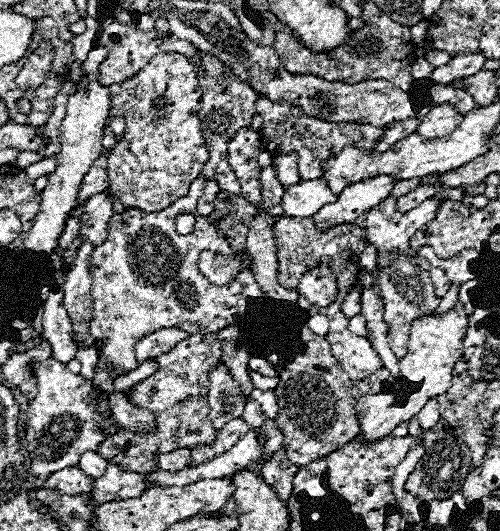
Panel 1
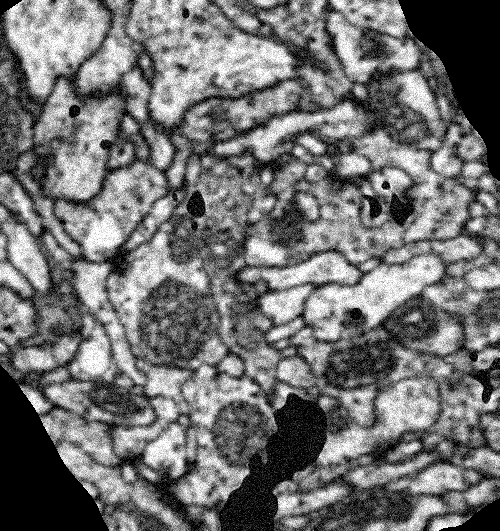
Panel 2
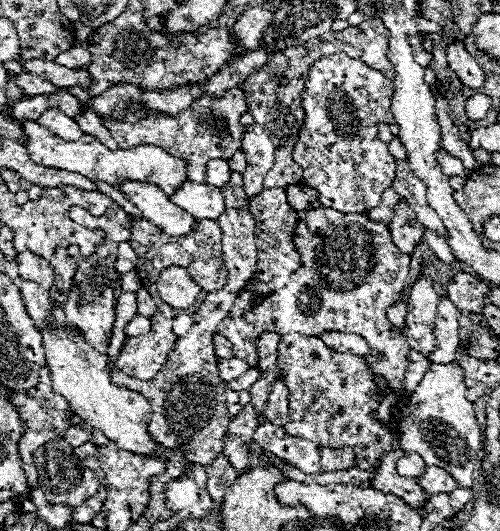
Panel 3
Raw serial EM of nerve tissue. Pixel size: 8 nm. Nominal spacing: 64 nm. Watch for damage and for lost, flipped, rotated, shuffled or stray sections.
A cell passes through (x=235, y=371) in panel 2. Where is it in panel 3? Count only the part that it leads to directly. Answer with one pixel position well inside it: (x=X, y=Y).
(x=300, y=197)

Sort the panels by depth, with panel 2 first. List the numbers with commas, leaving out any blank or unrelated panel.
2, 3, 1

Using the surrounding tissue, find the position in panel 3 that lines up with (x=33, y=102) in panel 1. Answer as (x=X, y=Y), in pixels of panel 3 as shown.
(x=466, y=102)

